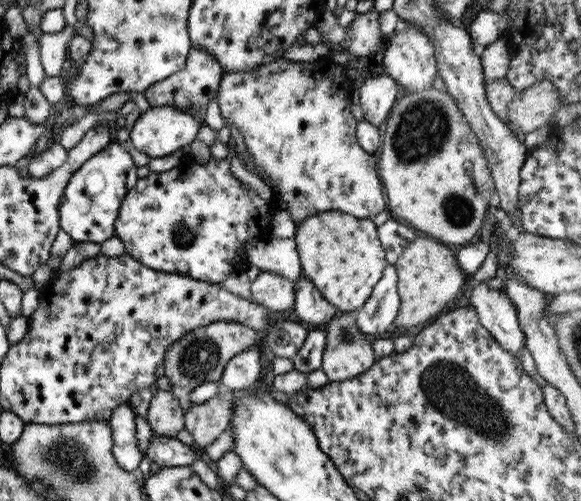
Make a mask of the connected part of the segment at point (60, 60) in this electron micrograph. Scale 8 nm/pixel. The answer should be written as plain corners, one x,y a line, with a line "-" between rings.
66,25
57,33
43,32
38,43
40,44
40,60
43,64
45,75
48,77
59,76
68,65
67,54
70,41
77,35
74,27

